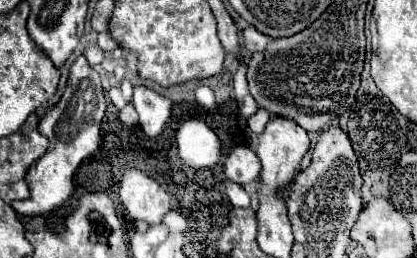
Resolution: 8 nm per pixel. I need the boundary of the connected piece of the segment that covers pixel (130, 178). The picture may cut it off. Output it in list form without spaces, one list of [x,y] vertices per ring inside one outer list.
[[[128,169],[120,179],[120,201],[130,219],[142,219],[150,225],[160,223],[170,211],[170,195],[148,175]]]

